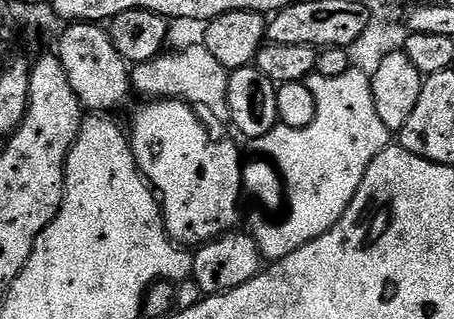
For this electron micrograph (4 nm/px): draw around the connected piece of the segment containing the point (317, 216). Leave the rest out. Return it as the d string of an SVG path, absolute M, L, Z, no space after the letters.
M350 68L343 76L309 75L307 84L315 96L315 120L307 128L292 130L278 124L267 136L261 138L261 145L285 170L289 178L289 194L293 194L293 214L289 222L281 226L269 226L255 220L252 236L259 244L262 259L270 263L291 256L303 244L311 244L323 236L347 212L367 168L390 145L391 132L375 112L370 77Z

